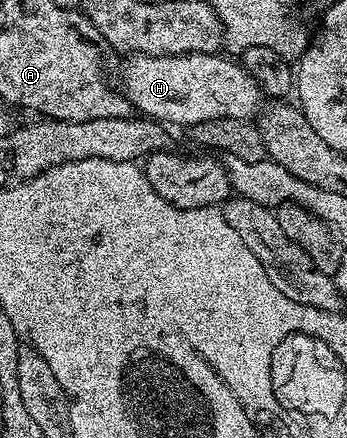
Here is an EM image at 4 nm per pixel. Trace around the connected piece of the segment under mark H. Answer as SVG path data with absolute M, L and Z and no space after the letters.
M221 53L213 54L130 54L126 67L122 70L121 93L130 101L131 107L139 115L157 120L171 127L189 128L201 121L217 120L220 117L253 119L259 113L260 91L252 76L241 68L233 70L229 57L221 58Z

